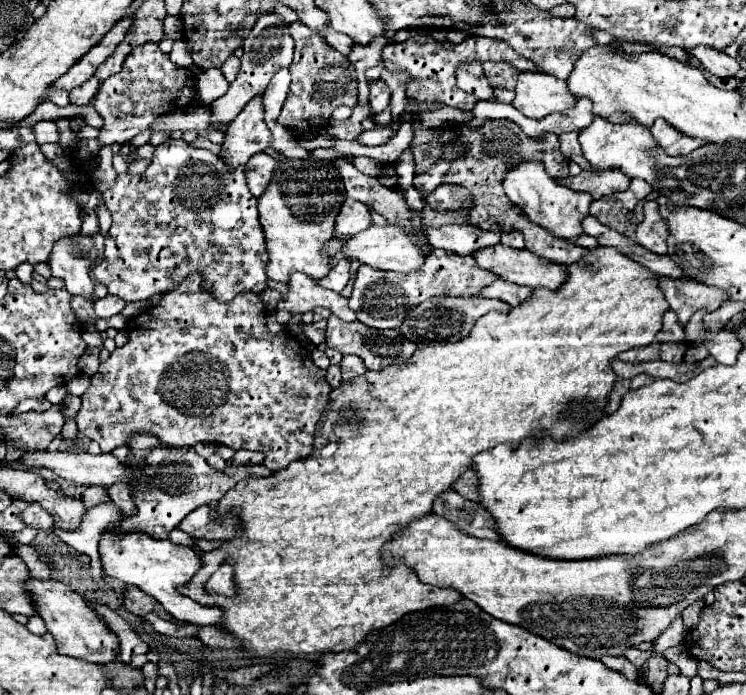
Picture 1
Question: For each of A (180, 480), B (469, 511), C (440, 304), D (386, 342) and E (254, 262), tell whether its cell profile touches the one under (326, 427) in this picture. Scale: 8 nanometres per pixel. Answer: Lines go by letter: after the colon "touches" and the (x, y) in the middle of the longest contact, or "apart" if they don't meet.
A: touches (241, 481)
B: touches (438, 496)
C: touches (468, 332)
D: touches (395, 363)
E: apart

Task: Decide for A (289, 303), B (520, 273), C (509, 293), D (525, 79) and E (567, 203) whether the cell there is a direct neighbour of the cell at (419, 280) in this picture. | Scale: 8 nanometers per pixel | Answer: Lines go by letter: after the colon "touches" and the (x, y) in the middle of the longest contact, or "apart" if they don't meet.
A: touches (352, 309)
B: touches (484, 268)
C: touches (485, 286)
D: apart
E: apart

